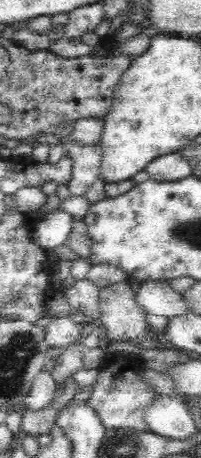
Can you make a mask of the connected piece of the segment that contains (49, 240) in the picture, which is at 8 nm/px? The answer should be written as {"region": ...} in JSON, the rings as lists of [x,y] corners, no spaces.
{"region":[[[63,209],[53,211],[40,219],[36,224],[33,233],[33,241],[39,244],[44,250],[55,249],[68,240],[69,234],[74,227],[75,218]]]}

